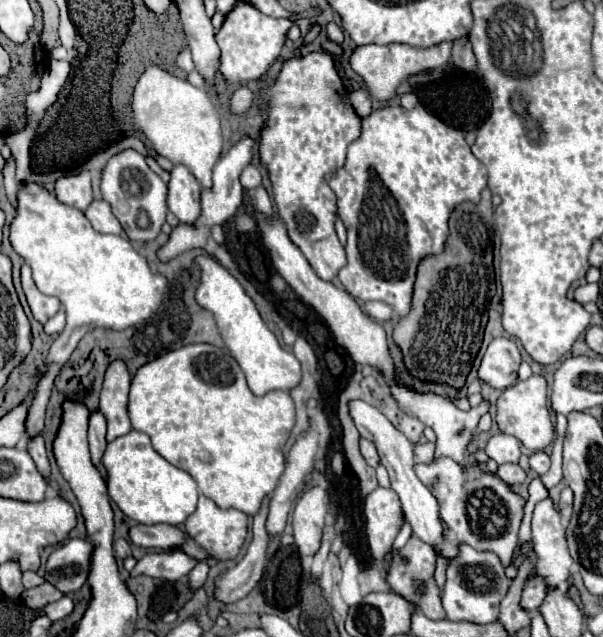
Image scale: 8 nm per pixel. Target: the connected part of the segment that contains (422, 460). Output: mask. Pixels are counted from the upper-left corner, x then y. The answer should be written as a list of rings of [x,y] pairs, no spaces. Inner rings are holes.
[[[422,442],[414,446],[414,462],[416,464],[430,464],[434,454],[434,444],[432,442]]]

